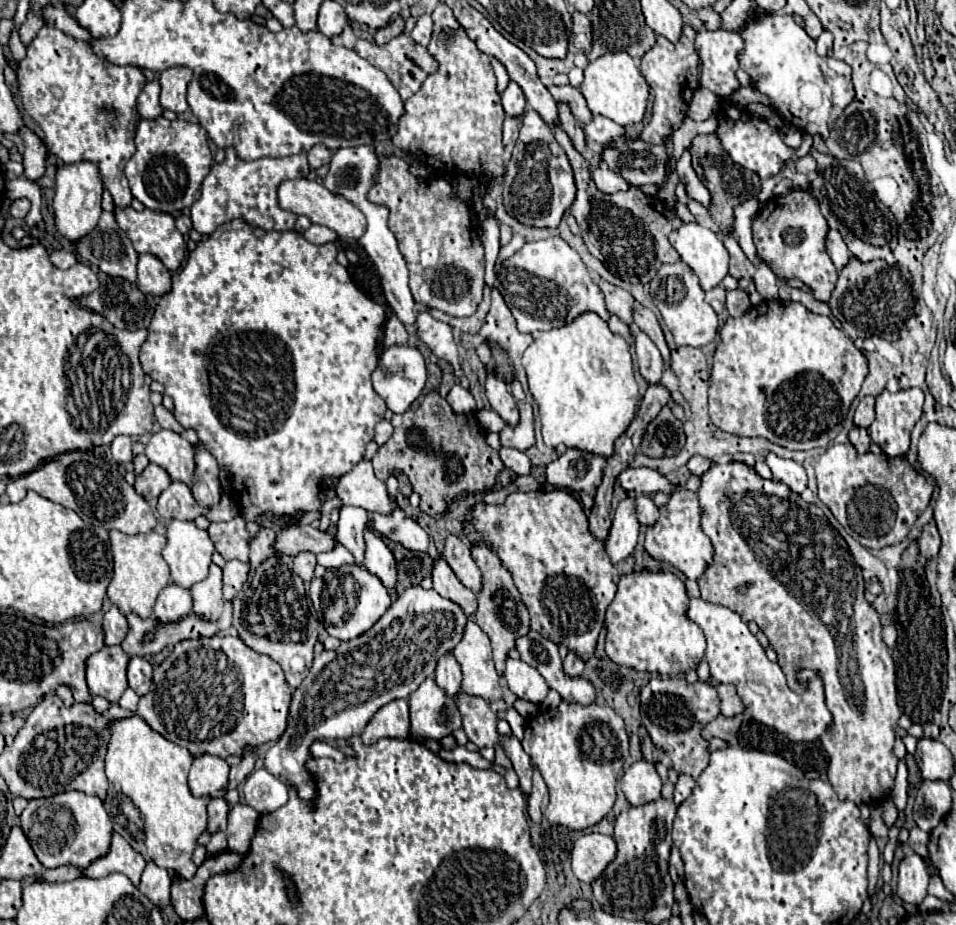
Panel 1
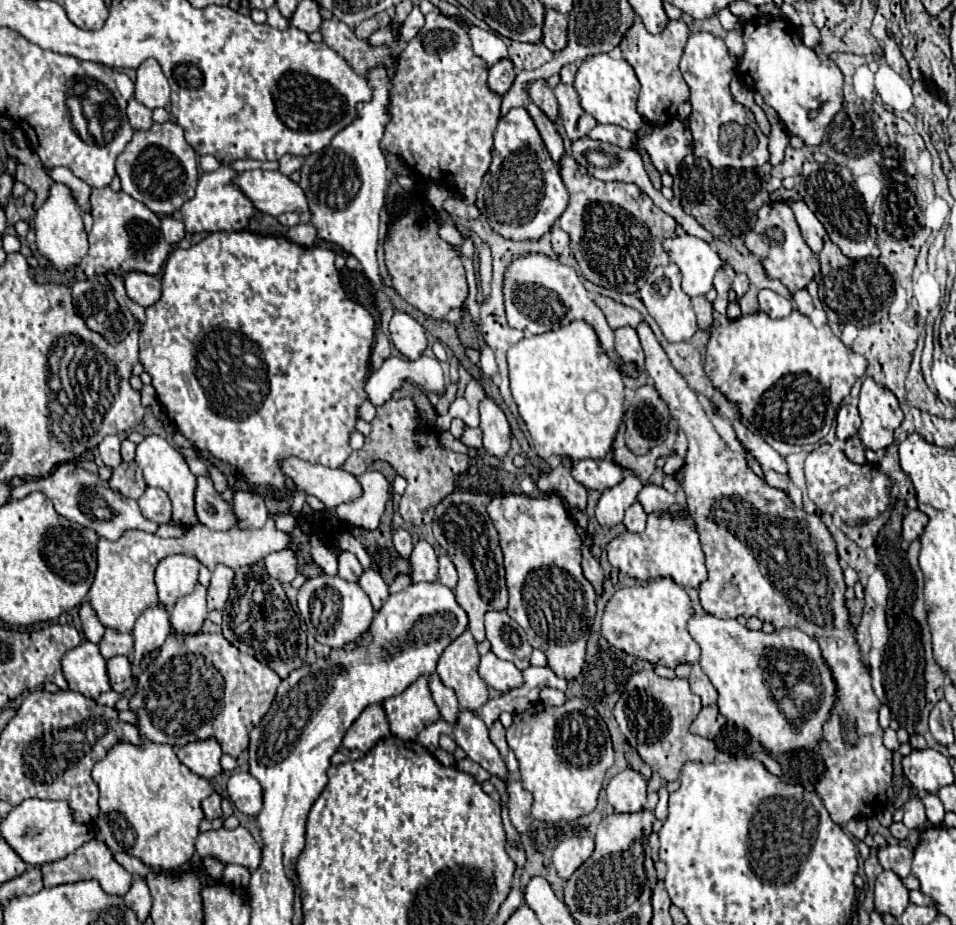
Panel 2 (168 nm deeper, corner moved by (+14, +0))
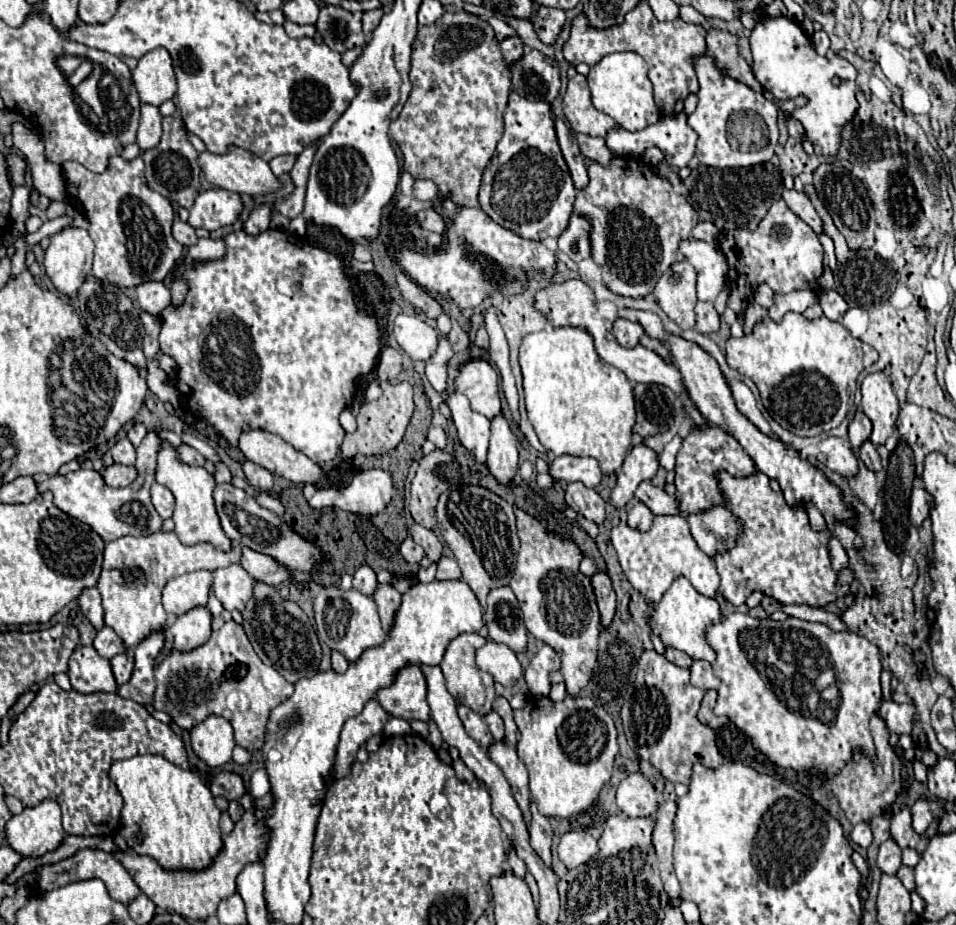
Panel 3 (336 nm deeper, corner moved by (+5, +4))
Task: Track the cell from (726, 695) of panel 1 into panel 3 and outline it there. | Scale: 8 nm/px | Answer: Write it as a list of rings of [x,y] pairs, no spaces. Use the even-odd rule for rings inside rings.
[[[695,659],[689,669],[691,669],[691,685],[695,685],[695,687],[699,687],[703,691],[719,687],[719,681],[711,671],[711,663],[709,661]]]

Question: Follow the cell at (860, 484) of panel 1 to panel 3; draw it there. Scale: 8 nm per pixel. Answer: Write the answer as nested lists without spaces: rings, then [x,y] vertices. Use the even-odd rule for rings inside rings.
[[[825,437],[819,443],[817,461],[845,477],[853,477],[857,473],[857,459],[851,451],[851,445],[841,437]]]

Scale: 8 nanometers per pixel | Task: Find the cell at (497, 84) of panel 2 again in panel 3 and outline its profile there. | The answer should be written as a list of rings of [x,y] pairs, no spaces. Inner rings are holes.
[[[515,35],[515,37],[505,37],[501,41],[501,51],[503,51],[503,57],[507,61],[507,65],[511,65],[513,61],[521,59],[521,53],[523,53],[523,41]]]

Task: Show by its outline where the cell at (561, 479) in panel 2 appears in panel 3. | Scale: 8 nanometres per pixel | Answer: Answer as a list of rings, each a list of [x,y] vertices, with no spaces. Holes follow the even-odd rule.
[[[569,483],[565,489],[565,501],[585,519],[601,525],[605,521],[605,501],[599,497],[595,489],[589,489],[581,483]]]

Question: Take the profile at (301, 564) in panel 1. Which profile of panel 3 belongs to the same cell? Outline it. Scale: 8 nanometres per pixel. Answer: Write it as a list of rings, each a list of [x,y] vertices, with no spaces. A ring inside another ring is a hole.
[[[243,547],[241,551],[241,567],[255,579],[273,587],[279,587],[283,581],[289,579],[289,571],[285,567],[281,567],[275,559],[257,553],[249,547]]]

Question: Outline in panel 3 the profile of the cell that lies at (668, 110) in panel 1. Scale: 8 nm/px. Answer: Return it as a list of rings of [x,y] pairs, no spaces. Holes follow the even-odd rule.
[[[639,1],[637,7],[625,15],[625,21],[621,25],[613,25],[609,29],[593,29],[585,13],[579,13],[573,19],[569,39],[563,45],[563,57],[569,65],[587,63],[593,67],[605,55],[617,51],[635,51],[645,59],[649,67],[649,79],[655,89],[657,107],[663,115],[673,115],[679,99],[683,111],[685,97],[689,93],[697,93],[699,89],[697,73],[693,69],[693,57],[705,55],[705,29],[701,25],[685,23],[683,19],[661,23],[655,19],[647,1]]]

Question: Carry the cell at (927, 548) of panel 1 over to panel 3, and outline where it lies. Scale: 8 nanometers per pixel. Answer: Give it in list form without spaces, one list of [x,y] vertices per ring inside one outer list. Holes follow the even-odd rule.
[[[915,485],[913,487],[913,493],[911,493],[911,503],[909,503],[909,519],[913,525],[921,525],[923,519],[929,517],[929,511],[931,511],[931,497],[929,493],[921,487],[921,485]]]

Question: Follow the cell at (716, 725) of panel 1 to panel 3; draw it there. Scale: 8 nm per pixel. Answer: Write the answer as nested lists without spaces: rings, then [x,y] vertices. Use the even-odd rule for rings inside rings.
[[[709,689],[705,691],[705,697],[701,701],[701,707],[699,707],[699,713],[697,713],[697,719],[705,725],[709,725],[711,729],[719,729],[721,725],[727,723],[727,717],[717,717],[713,713],[713,707],[715,707],[715,699],[717,699],[717,691]]]

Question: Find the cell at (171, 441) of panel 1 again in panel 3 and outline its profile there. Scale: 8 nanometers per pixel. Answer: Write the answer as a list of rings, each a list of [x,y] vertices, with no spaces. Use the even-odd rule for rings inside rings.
[[[169,445],[169,447],[163,447],[159,451],[157,483],[169,487],[171,493],[175,495],[173,521],[175,521],[175,533],[183,545],[211,543],[213,547],[217,547],[221,551],[231,549],[231,541],[229,541],[229,537],[225,537],[221,523],[219,523],[219,517],[217,517],[217,509],[213,505],[213,485],[217,485],[213,475],[209,475],[203,467],[189,467],[185,463],[177,461],[175,447]]]

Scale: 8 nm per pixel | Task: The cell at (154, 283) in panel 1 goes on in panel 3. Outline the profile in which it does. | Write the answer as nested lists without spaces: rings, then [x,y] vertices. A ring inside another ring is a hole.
[[[153,281],[141,283],[135,291],[137,291],[137,303],[141,311],[147,311],[155,317],[159,317],[163,309],[171,305],[171,293],[163,283],[153,283]]]

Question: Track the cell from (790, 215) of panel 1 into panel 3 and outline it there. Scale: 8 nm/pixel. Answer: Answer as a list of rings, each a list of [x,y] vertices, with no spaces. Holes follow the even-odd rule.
[[[783,199],[775,201],[763,221],[757,225],[755,231],[735,229],[727,231],[719,239],[721,251],[735,255],[733,265],[729,263],[729,299],[727,307],[731,307],[739,319],[743,319],[747,305],[753,299],[753,291],[757,285],[767,283],[775,293],[791,293],[797,289],[811,289],[819,293],[819,277],[823,275],[823,247],[809,229],[805,221],[801,221]]]

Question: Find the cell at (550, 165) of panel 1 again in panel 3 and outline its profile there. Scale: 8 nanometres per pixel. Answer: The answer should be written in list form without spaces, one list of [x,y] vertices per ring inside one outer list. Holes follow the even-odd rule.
[[[515,91],[509,93],[505,109],[505,133],[495,149],[493,165],[485,169],[479,207],[501,227],[525,237],[547,239],[559,237],[569,223],[577,189],[561,155],[551,105],[545,101],[527,101]],[[489,169],[495,173],[489,175]]]

